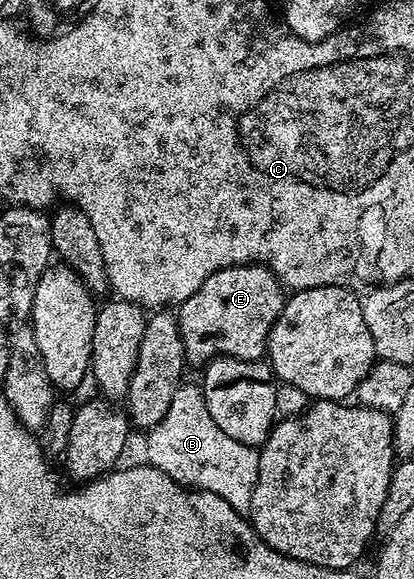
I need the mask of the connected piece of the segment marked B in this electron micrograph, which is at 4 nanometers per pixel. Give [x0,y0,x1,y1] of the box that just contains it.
[146,383,258,514]

